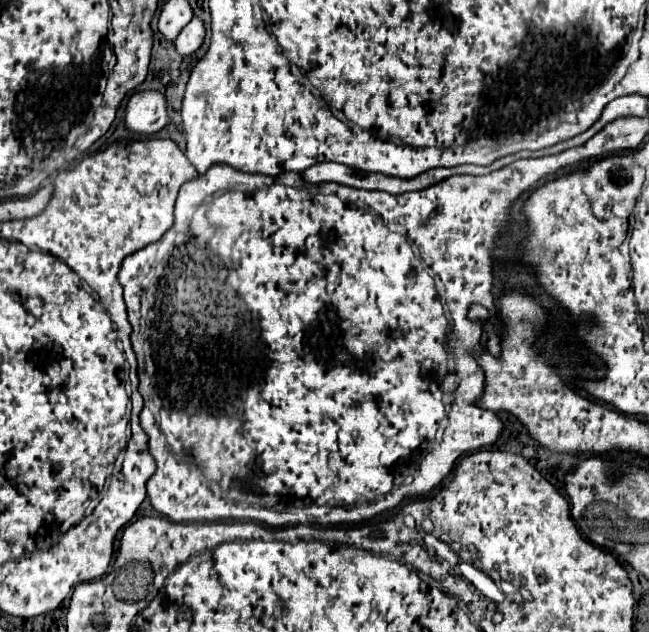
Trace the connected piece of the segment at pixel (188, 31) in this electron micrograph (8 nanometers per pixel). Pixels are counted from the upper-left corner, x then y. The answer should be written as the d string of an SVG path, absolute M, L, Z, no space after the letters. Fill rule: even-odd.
M192 18L188 22L188 26L180 32L180 36L176 38L176 52L182 56L182 58L188 58L192 56L196 50L200 50L200 46L204 44L204 36L206 36L206 28L204 28L204 22L200 18Z

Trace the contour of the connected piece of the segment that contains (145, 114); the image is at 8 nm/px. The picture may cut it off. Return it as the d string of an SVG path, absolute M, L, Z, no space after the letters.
M146 90L134 92L126 104L124 124L134 134L152 136L160 132L168 122L166 98L160 92Z

